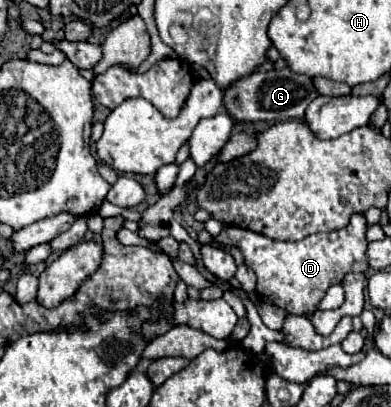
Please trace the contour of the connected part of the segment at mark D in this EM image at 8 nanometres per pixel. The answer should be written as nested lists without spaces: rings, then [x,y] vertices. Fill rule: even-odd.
[[[354,215],[346,229],[314,233],[304,237],[302,241],[276,241],[240,227],[228,227],[216,237],[216,241],[232,243],[242,251],[246,265],[258,277],[256,293],[260,301],[282,307],[294,315],[312,315],[312,311],[316,311],[316,305],[326,295],[330,285],[342,283],[344,275],[350,271],[362,273],[368,269],[364,215]]]

